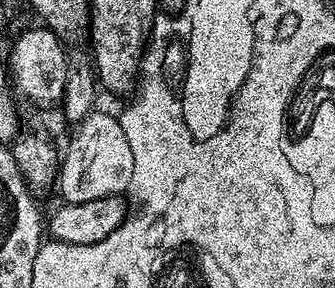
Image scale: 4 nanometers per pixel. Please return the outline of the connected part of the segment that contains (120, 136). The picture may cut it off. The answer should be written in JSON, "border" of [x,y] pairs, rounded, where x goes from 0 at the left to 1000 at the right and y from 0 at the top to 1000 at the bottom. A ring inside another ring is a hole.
{"border":[[[284,375],[260,392],[260,403],[221,434],[221,458],[200,507],[191,510],[179,559],[179,597],[170,628],[197,705],[227,708],[230,701],[266,701],[284,688],[370,670],[391,642],[397,597],[397,521],[385,510],[382,479],[373,476],[370,444],[361,438],[352,406],[334,392],[301,389]]]}

